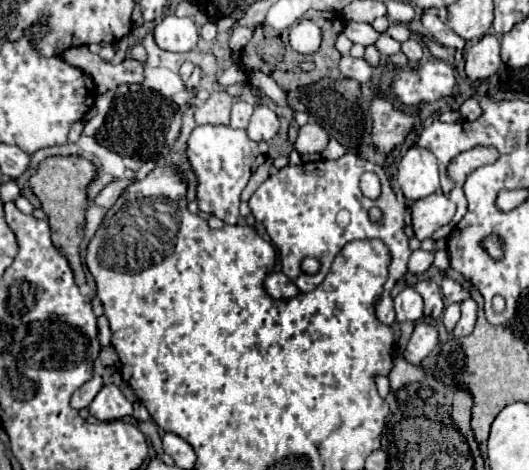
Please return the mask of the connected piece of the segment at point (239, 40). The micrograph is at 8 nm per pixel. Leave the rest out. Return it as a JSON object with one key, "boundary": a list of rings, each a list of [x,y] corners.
{"boundary":[[[238,26],[230,32],[230,49],[232,52],[241,51],[253,36],[254,29]]]}

